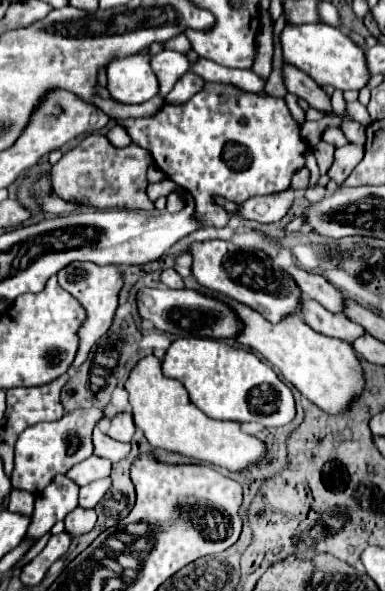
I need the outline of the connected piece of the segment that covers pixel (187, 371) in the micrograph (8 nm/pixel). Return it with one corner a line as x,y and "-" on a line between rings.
202,337
176,339
162,359
166,377
182,381
192,403
212,419
256,421
264,427
280,427
294,419
292,391
276,377
276,373
262,363
252,351
232,347
224,341

